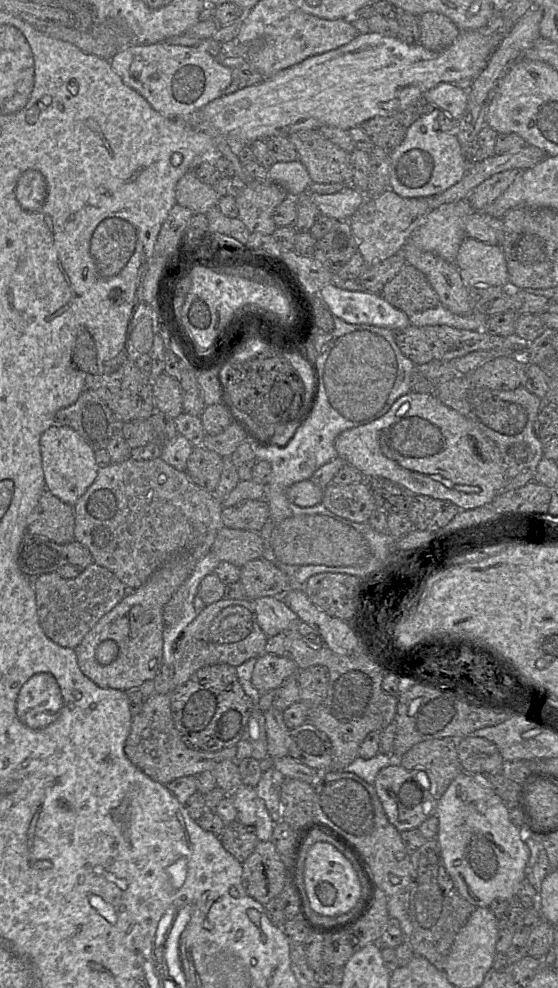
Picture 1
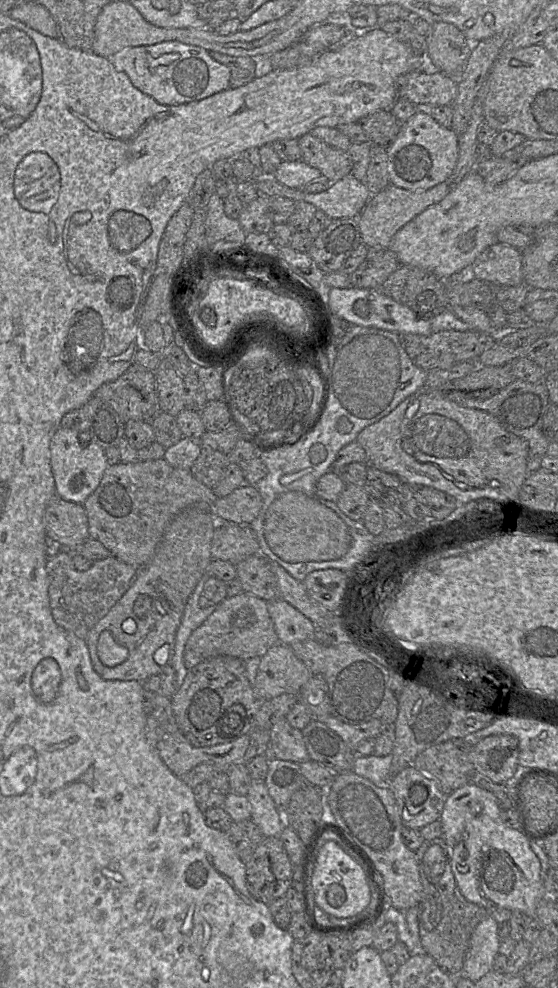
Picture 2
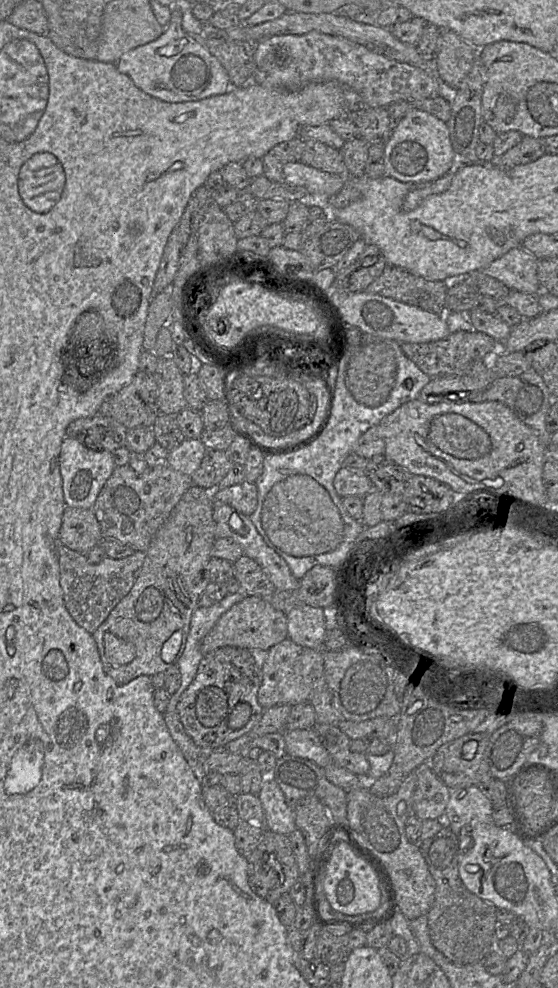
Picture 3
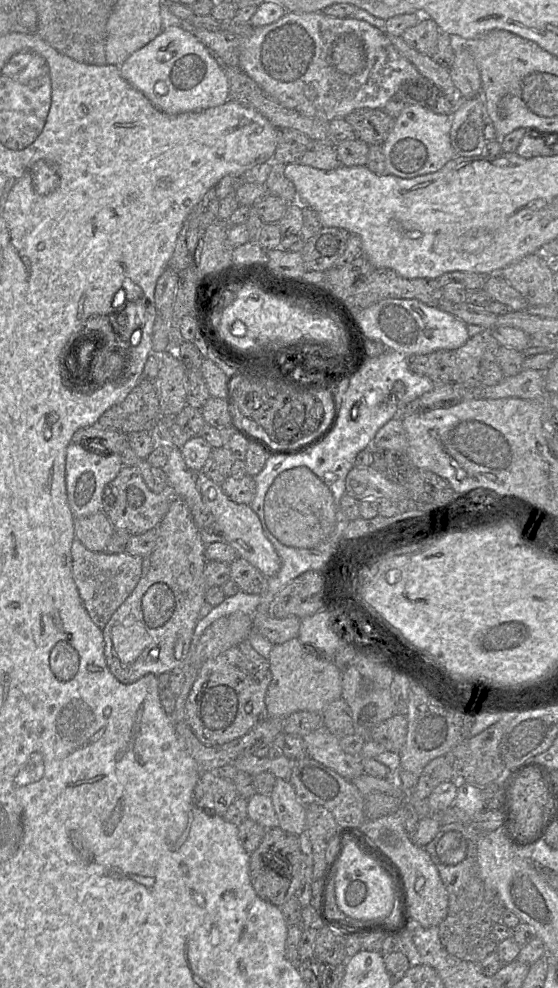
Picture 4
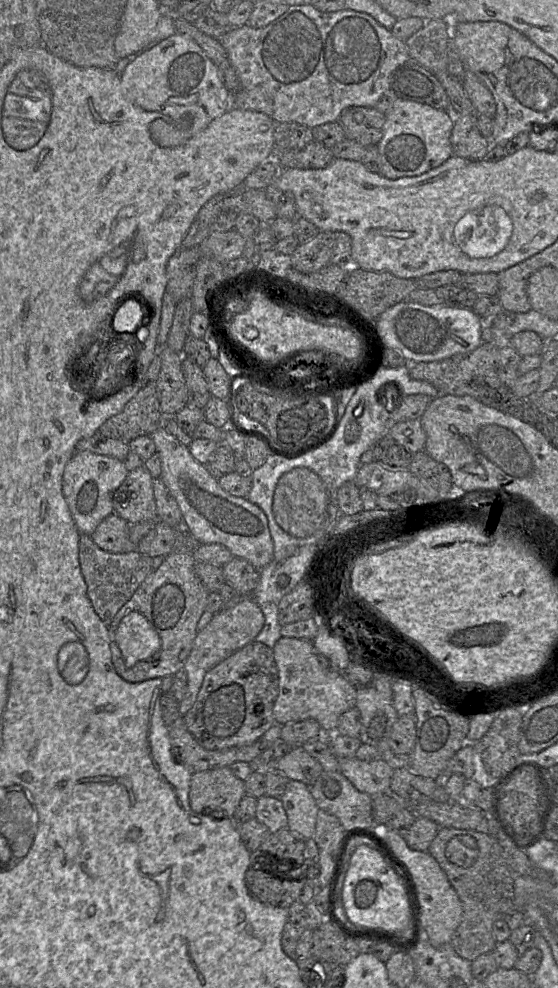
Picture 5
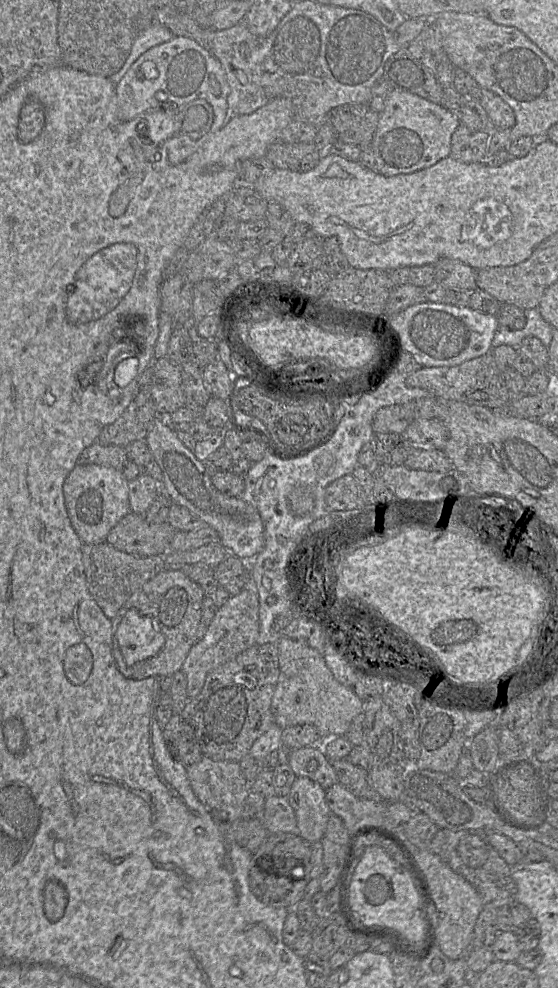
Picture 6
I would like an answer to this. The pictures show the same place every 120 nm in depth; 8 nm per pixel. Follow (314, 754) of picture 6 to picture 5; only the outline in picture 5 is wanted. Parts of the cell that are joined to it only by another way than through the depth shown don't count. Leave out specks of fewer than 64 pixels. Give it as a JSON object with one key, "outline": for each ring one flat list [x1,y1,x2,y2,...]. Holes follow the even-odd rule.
{"outline":[[302,746,292,747,289,753,279,759,272,759,269,762,254,760,250,765,255,772,266,774,269,771,280,771,289,780,306,785,312,785,324,771,322,765]]}

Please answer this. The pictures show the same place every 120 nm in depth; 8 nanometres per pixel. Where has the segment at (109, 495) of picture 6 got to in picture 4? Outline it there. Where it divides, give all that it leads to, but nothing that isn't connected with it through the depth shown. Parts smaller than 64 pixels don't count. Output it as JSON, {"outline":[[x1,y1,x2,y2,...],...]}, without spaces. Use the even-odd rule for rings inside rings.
{"outline":[[69,444,66,451,65,479,68,504,75,517,86,517,102,511,104,490,122,467,120,454,100,456,87,451,80,444]]}

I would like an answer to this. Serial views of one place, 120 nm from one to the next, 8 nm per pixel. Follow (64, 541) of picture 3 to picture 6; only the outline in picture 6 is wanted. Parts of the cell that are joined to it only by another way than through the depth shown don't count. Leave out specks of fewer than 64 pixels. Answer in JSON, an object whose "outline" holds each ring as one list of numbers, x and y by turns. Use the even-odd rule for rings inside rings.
{"outline":[[130,512,111,529,105,542,133,555,164,555,170,551,175,532,168,522,150,524,144,515]]}

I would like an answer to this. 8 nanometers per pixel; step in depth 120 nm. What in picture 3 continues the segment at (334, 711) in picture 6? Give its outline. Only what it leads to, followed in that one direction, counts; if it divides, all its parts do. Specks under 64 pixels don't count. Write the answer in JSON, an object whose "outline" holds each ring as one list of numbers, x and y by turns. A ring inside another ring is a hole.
{"outline":[[286,638,268,650,263,664,262,683,258,690,259,704,268,709,275,705,297,705,310,702,313,695,326,687,322,650,302,647]]}

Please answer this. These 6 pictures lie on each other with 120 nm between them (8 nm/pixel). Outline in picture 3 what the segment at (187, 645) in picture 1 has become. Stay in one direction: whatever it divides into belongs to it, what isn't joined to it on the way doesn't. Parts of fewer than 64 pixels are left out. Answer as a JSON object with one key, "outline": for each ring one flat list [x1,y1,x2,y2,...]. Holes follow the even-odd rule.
{"outline":[[246,596,219,618,212,630,202,640,200,650,203,655,226,646,268,651,286,638,288,638,286,614,275,609,268,598]]}

